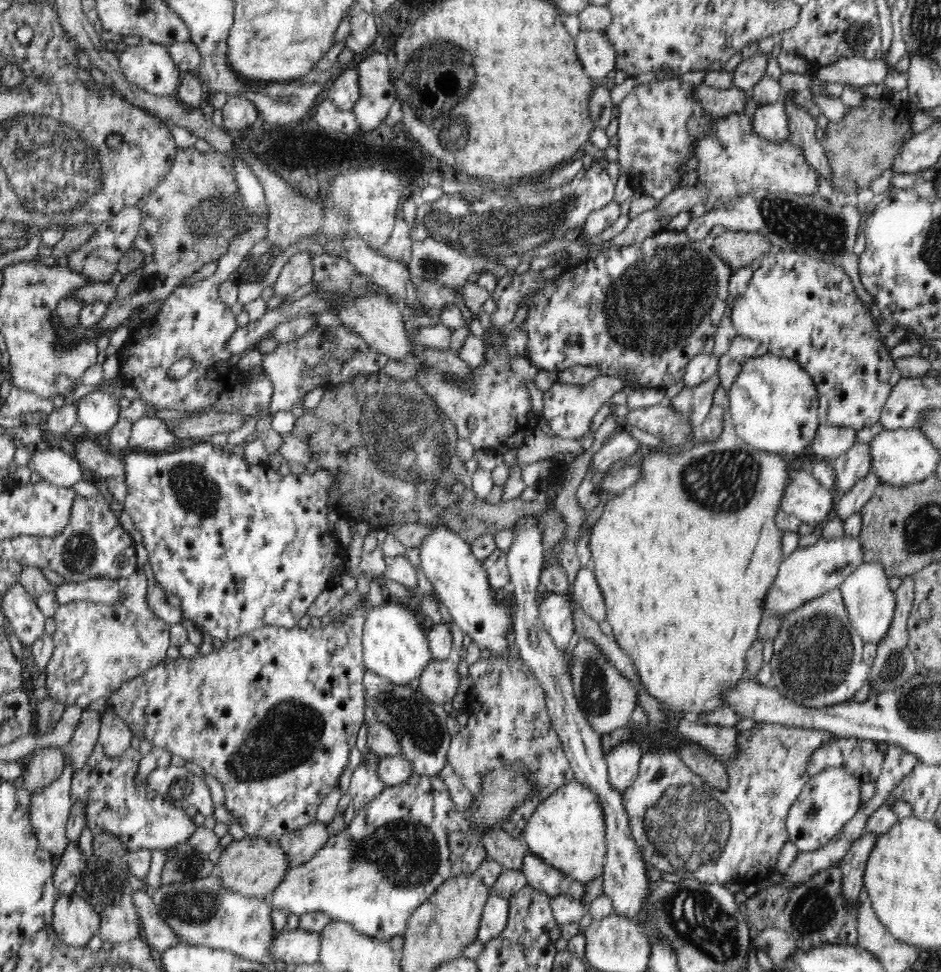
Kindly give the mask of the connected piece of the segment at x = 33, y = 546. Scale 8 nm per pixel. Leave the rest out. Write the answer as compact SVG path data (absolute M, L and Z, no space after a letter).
M76 494L68 524L58 537L19 537L12 539L12 558L24 563L43 563L68 581L119 579L125 581L137 571L136 544L119 519L109 510L110 496L84 498Z

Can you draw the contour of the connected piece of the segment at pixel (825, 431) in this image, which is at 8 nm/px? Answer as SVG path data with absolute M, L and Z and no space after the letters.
M821 425L807 455L811 459L834 461L855 444L857 434L854 428Z

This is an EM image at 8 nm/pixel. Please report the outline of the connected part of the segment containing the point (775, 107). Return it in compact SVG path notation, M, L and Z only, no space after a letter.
M782 100L758 106L753 117L753 131L774 144L789 140L788 115Z

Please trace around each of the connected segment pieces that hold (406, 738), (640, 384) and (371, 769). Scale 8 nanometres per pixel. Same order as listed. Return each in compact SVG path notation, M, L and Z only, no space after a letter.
M372 670L364 674L365 705L373 708L374 720L384 723L400 737L402 755L412 763L412 770L422 776L439 776L446 766L451 736L446 729L447 713L442 704L428 700L420 688L400 686Z
M660 230L654 236L649 236L642 242L624 246L612 246L600 253L594 260L588 260L574 266L566 266L564 274L558 280L548 282L544 288L538 288L531 297L529 310L523 323L527 332L526 353L530 361L540 370L550 372L562 371L576 365L596 367L600 374L633 378L637 385L634 388L668 388L683 378L688 361L696 355L712 355L715 345L715 334L723 316L727 314L729 298L728 282L732 276L732 267L714 253L708 242L693 241L686 231Z
M369 750L366 760L353 771L348 791L352 796L352 806L355 810L360 810L387 787L384 780L378 777L379 760L380 758Z

